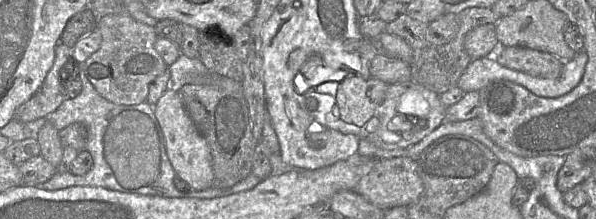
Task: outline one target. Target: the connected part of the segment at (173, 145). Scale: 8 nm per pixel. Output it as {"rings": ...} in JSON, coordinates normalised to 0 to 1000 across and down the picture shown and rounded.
{"rings":[[[284,402],[258,479],[258,521],[273,603],[279,703],[297,808],[329,872],[356,854],[357,772],[351,667],[312,511],[297,416]]]}

